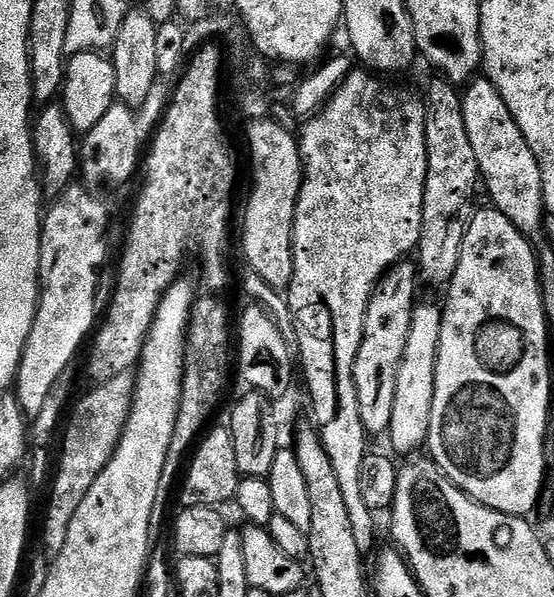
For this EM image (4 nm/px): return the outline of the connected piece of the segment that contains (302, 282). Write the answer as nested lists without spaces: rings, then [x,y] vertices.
[[[357,67],[348,73],[341,81],[341,86],[329,96],[328,101],[312,114],[304,122],[305,125],[299,132],[299,144],[301,146],[301,190],[299,199],[295,207],[295,219],[293,220],[293,278],[287,290],[287,300],[290,313],[294,317],[294,326],[297,329],[297,342],[295,349],[301,352],[299,357],[299,369],[305,372],[305,385],[307,390],[307,401],[313,404],[313,417],[315,428],[321,437],[323,447],[327,451],[327,459],[331,459],[331,471],[335,475],[335,483],[339,483],[339,495],[343,495],[343,503],[347,503],[347,515],[351,515],[351,531],[355,531],[355,543],[363,551],[374,548],[373,540],[377,537],[377,525],[373,522],[375,513],[369,509],[363,501],[362,492],[359,488],[359,474],[362,469],[362,462],[367,454],[365,440],[367,434],[363,427],[363,419],[359,419],[359,399],[355,395],[355,355],[359,355],[359,343],[363,339],[363,323],[365,322],[365,312],[369,306],[369,296],[373,294],[373,288],[377,286],[382,274],[390,266],[400,262],[402,259],[416,250],[419,243],[419,235],[423,227],[423,187],[425,186],[425,175],[427,171],[427,147],[425,146],[425,124],[423,115],[425,106],[422,98],[417,97],[409,89],[404,89],[401,85],[392,85],[392,80],[378,75],[373,71],[366,71],[364,68]]]

